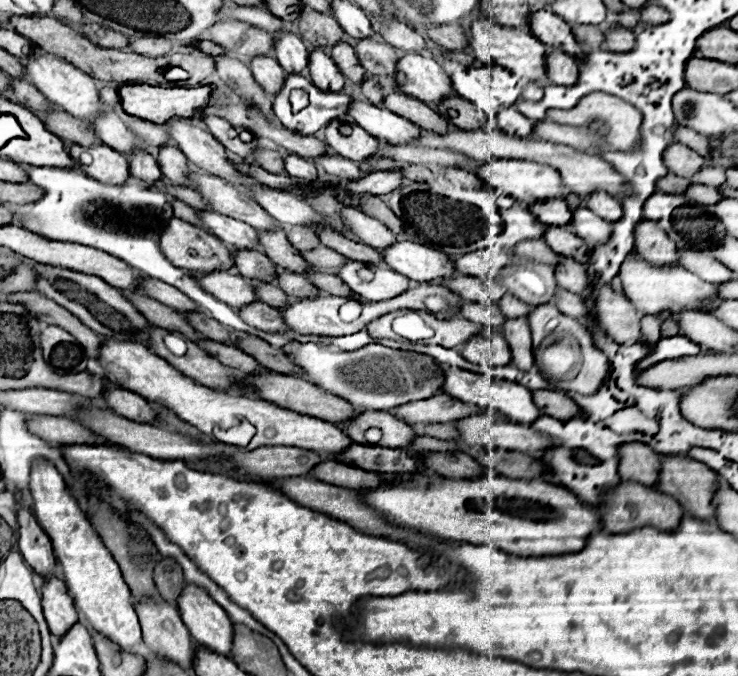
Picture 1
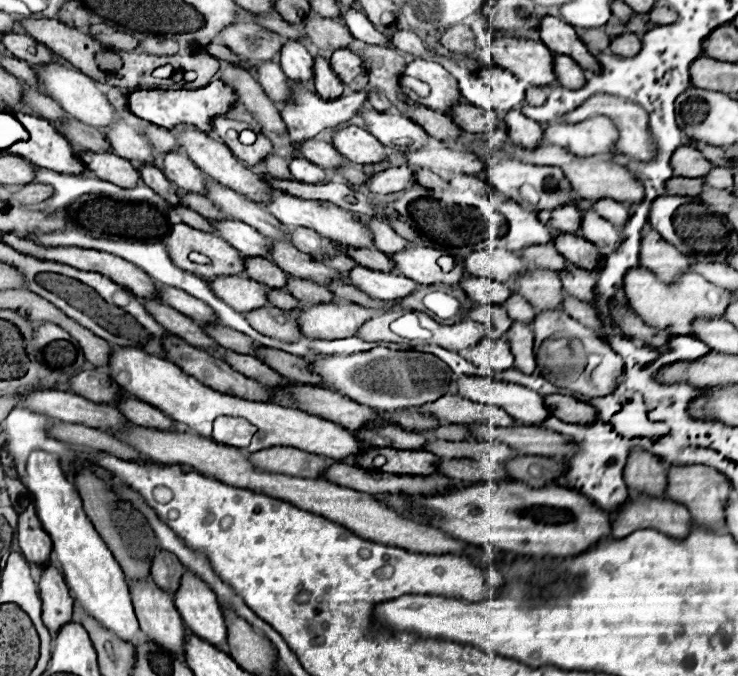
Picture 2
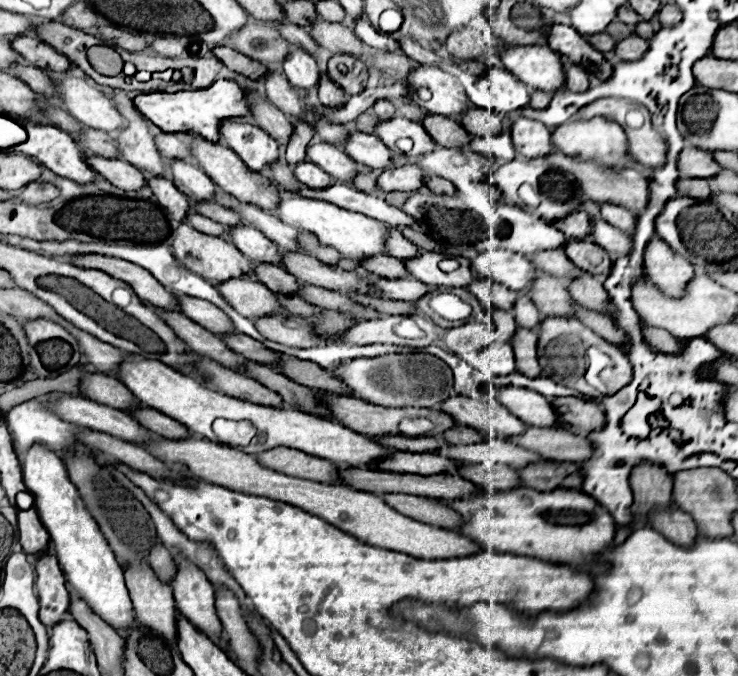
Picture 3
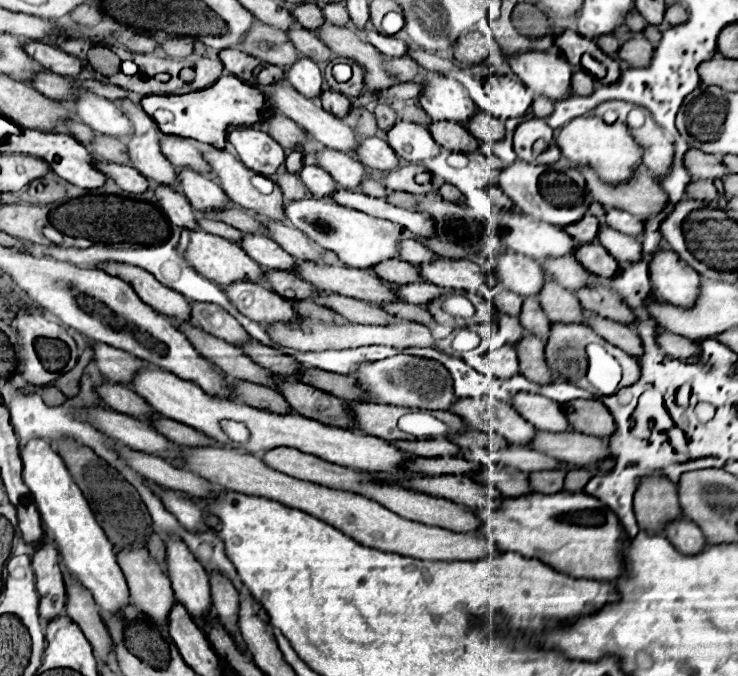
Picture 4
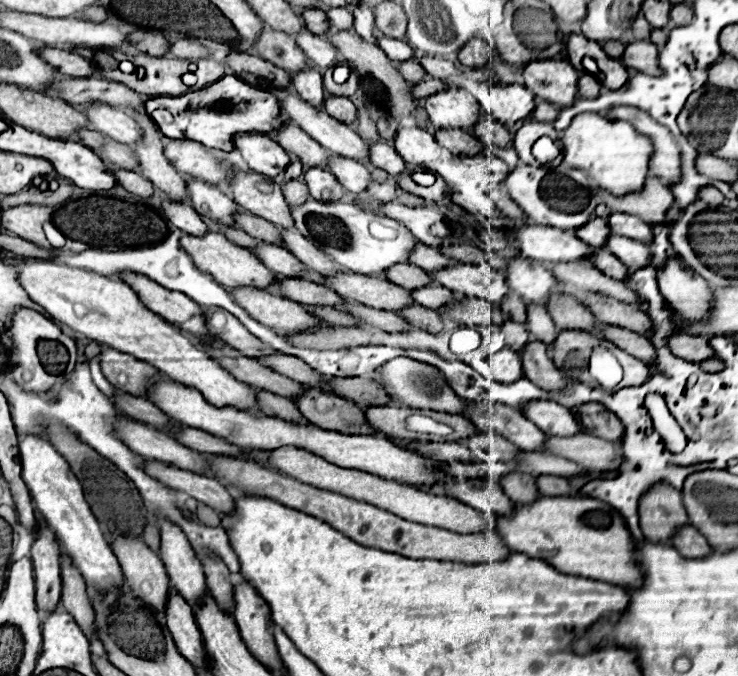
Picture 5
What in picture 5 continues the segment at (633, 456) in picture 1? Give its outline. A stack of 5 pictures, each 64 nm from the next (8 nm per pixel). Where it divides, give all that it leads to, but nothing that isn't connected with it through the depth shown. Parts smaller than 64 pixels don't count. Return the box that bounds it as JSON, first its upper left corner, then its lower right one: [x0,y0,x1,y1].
[638,482,688,542]

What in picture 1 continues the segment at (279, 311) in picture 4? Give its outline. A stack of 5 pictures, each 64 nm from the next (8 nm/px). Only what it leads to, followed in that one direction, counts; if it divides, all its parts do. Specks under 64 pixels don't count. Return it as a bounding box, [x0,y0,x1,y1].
[196,272,256,308]

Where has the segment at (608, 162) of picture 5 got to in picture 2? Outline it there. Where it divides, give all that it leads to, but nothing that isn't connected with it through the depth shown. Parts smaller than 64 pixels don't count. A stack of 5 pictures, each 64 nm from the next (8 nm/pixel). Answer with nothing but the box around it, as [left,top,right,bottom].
[544,116,618,154]

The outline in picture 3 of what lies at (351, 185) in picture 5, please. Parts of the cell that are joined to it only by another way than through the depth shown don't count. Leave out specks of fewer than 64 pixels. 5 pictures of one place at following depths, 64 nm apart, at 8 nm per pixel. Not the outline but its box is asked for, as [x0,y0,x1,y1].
[306,142,358,182]

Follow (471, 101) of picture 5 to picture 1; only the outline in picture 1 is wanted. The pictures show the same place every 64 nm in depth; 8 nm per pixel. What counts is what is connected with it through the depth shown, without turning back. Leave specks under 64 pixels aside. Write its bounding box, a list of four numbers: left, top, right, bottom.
[396,52,454,104]

